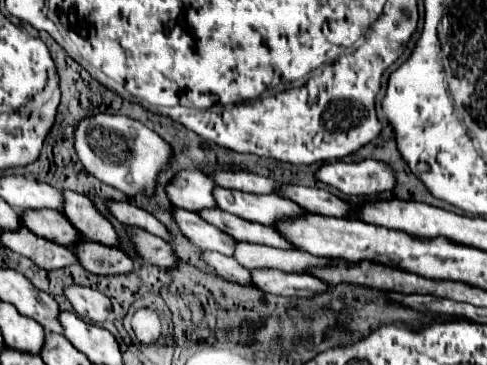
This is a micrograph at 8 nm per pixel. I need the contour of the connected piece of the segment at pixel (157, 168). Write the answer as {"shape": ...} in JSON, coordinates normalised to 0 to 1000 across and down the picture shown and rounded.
{"shape":[[[199,312],[170,329],[154,362],[154,411],[179,471],[199,493],[257,526],[261,537],[285,532],[298,542],[318,537],[322,488],[355,433],[351,400],[322,362],[248,312]]]}

